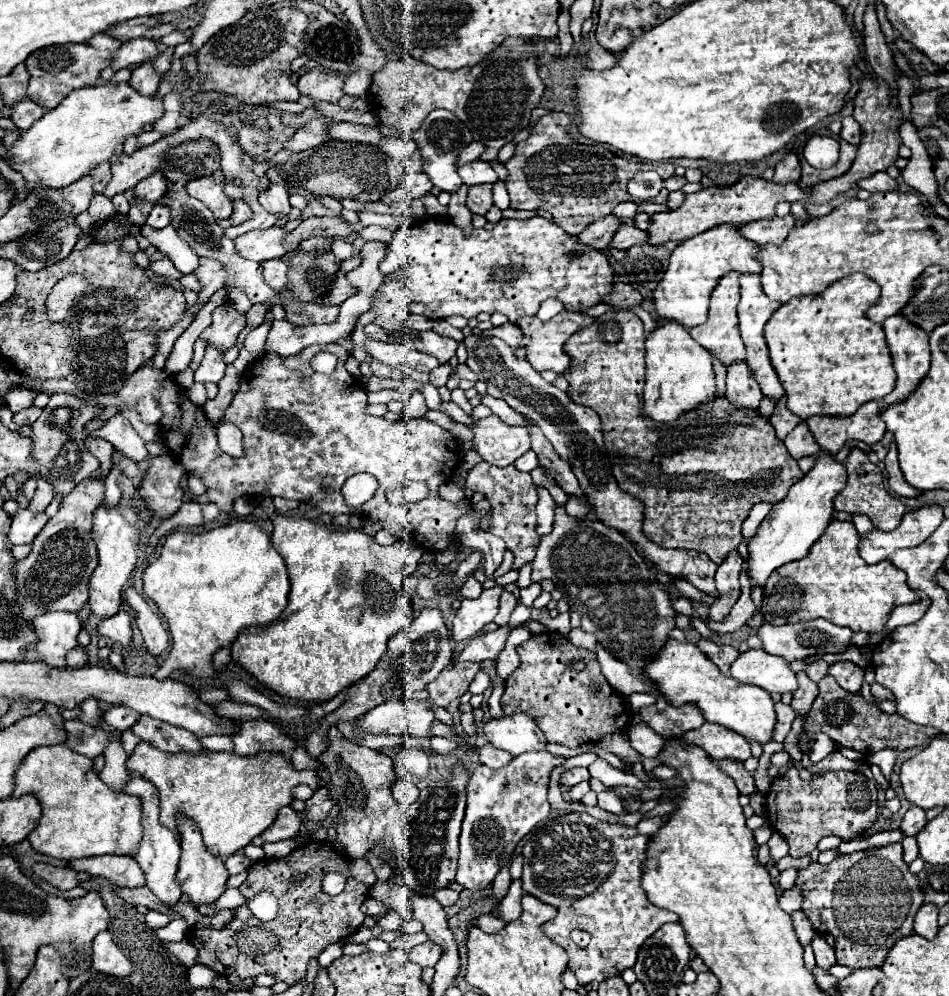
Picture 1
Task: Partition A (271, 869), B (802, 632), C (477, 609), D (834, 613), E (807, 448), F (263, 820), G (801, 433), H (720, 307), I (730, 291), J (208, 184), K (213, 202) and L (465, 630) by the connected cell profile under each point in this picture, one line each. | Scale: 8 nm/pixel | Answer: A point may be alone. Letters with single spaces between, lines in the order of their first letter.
A
B
C L
D
E G
F
H I
J K

